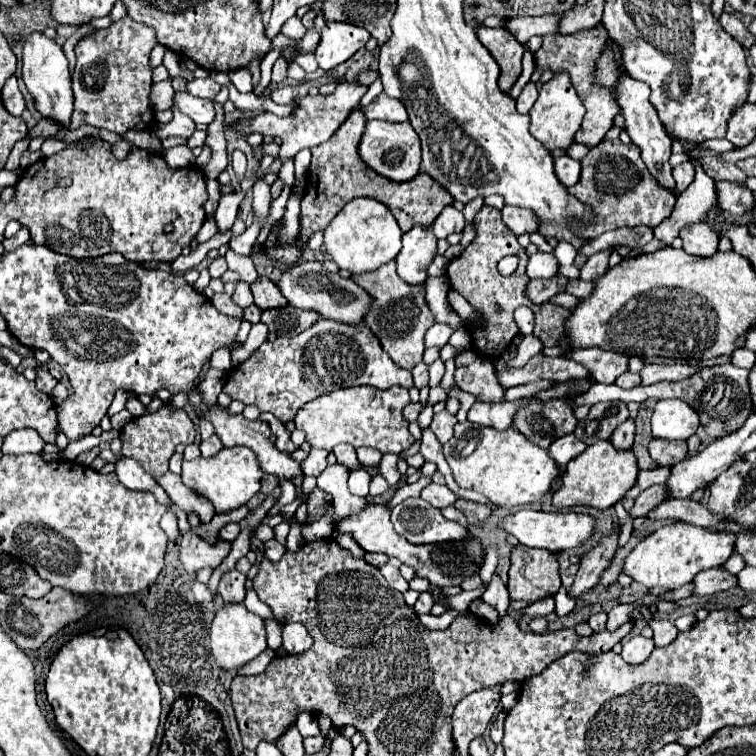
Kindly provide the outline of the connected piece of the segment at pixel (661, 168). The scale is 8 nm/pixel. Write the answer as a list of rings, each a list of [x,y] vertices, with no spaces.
[[[622,75],[622,79],[618,81],[618,105],[622,109],[622,115],[626,117],[624,129],[628,131],[632,143],[640,147],[642,161],[646,163],[646,167],[650,169],[650,173],[654,175],[658,185],[664,185],[664,189],[668,189],[670,193],[678,195],[676,183],[674,183],[674,177],[672,177],[672,165],[668,161],[670,159],[670,143],[672,143],[672,139],[664,131],[664,125],[658,121],[658,115],[652,109],[652,103],[648,101],[648,97],[650,97],[650,87],[646,83],[640,83],[640,81],[630,79],[628,75]]]

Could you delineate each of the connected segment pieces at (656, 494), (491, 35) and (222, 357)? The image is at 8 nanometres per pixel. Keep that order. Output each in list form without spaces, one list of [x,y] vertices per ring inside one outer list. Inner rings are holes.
[[[652,485],[650,489],[642,491],[636,501],[634,501],[634,507],[628,511],[628,515],[632,519],[638,519],[638,517],[646,517],[650,513],[650,509],[654,509],[654,505],[658,505],[662,499],[666,497],[666,487],[664,485]]]
[[[480,27],[478,39],[500,65],[500,89],[508,93],[522,73],[524,47],[508,31],[502,31],[500,27]]]
[[[223,347],[216,350],[209,362],[215,369],[224,373],[229,372],[232,368],[230,347]]]

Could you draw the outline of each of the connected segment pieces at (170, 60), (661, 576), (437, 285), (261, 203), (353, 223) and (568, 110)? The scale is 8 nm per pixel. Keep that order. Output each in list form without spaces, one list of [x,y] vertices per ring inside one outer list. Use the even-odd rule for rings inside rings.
[[[166,49],[166,53],[164,53],[163,65],[166,65],[166,69],[168,70],[170,77],[184,77],[186,80],[191,81],[194,79],[193,72],[188,69],[182,68],[178,63],[179,55],[177,53],[168,51]]]
[[[676,521],[672,525],[656,529],[652,535],[638,543],[624,563],[624,573],[630,575],[634,581],[646,585],[648,589],[652,587],[678,589],[690,583],[700,571],[724,565],[732,553],[734,553],[732,533],[720,533],[684,521]]]
[[[446,275],[440,277],[428,277],[426,279],[426,301],[436,317],[436,321],[448,321],[454,329],[462,327],[462,321],[456,313],[450,313],[446,309],[446,295],[448,295],[450,283],[446,281]]]
[[[258,179],[252,187],[254,191],[254,203],[252,203],[252,209],[254,213],[260,217],[260,223],[264,225],[266,223],[266,215],[268,215],[268,205],[270,205],[270,185],[264,181],[264,179]]]
[[[358,197],[346,203],[342,211],[324,229],[324,243],[328,255],[340,269],[346,269],[350,273],[374,271],[380,265],[396,259],[400,251],[400,239],[402,231],[390,209],[386,209],[386,205],[370,197]]]
[[[554,73],[554,77],[542,85],[536,103],[530,109],[530,135],[536,137],[546,149],[566,149],[574,143],[574,133],[584,119],[584,105],[578,99],[568,73]]]

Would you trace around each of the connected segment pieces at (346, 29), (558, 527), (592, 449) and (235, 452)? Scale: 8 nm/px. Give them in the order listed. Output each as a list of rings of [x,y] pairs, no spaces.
[[[326,23],[322,29],[320,45],[316,47],[316,61],[320,69],[330,71],[336,65],[350,59],[358,49],[366,45],[370,33],[350,23]]]
[[[520,509],[512,515],[506,515],[500,523],[500,529],[504,533],[514,535],[522,545],[526,547],[540,547],[548,551],[564,551],[574,549],[584,543],[594,531],[594,519],[588,515],[576,515],[576,513],[544,513],[534,509]]]
[[[598,441],[596,445],[590,445],[582,455],[572,459],[564,473],[562,473],[562,485],[552,497],[552,505],[562,509],[562,507],[572,507],[572,505],[588,505],[596,509],[608,509],[616,505],[628,489],[634,487],[638,477],[638,465],[634,453],[628,451],[618,451],[610,445],[610,441]]]
[[[224,447],[218,451],[214,457],[204,459],[198,457],[194,461],[184,461],[182,463],[182,481],[184,485],[196,489],[200,495],[210,499],[216,507],[218,513],[226,513],[232,509],[238,509],[246,505],[258,491],[260,491],[260,481],[262,481],[262,469],[258,465],[258,457],[254,455],[252,449],[248,447]]]

